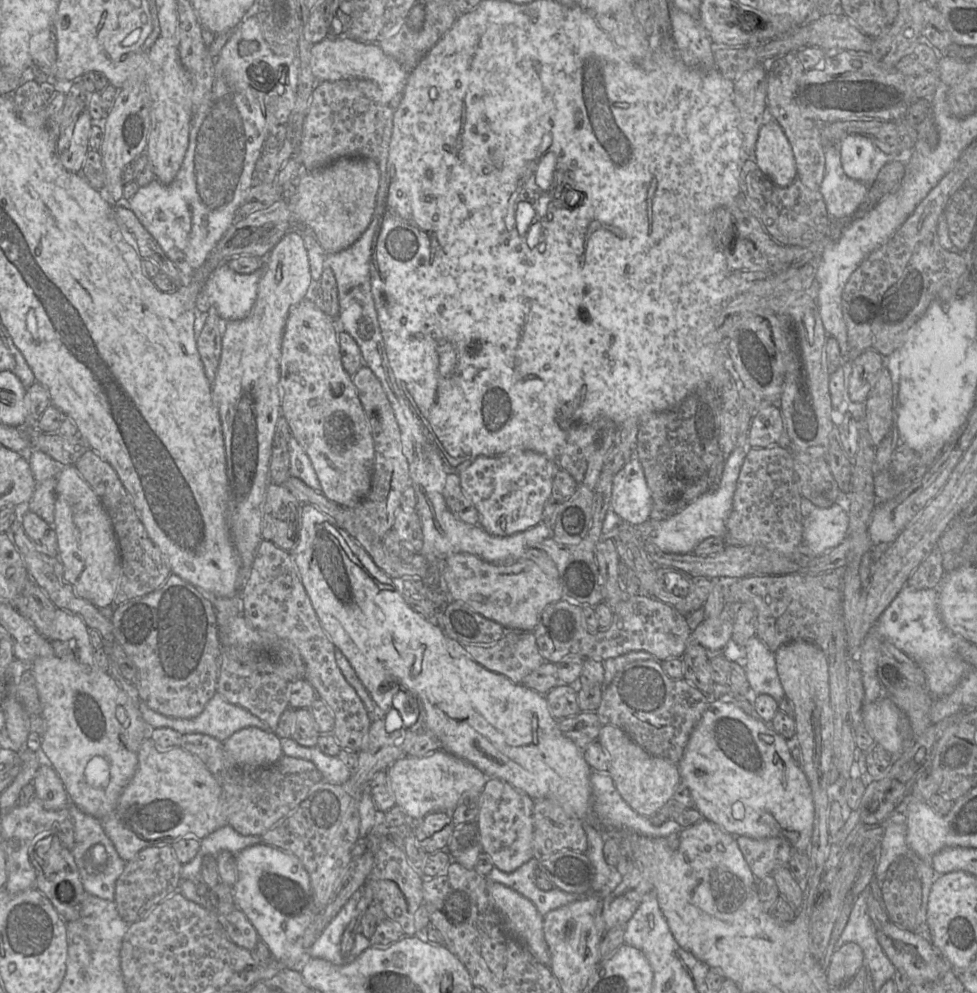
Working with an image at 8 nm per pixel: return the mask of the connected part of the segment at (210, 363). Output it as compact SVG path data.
M213 308L207 314L205 325L196 340L206 378L213 386L221 358L227 321L222 319Z

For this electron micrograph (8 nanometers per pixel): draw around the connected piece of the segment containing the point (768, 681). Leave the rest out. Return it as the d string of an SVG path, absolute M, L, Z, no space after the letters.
M756 635L743 648L742 667L751 689L751 696L767 694L778 703L785 697L773 652Z

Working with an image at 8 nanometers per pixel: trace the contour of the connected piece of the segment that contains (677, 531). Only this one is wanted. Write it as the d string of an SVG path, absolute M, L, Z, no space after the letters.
M741 434L737 438L737 446L725 462L720 484L716 490L701 494L668 518L649 518L642 525L633 526L637 528L644 540L649 540L663 552L674 554L692 553L703 540L709 537L724 537L726 521L732 510L737 480L747 451L747 434Z

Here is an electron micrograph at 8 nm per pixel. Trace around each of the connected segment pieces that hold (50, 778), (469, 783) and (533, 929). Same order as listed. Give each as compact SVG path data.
M45 760L33 779L36 797L47 810L59 810L69 807L70 799L63 783L53 767Z
M443 749L423 757L405 755L393 762L386 771L396 804L414 820L421 820L434 811L451 812L465 793L481 792L488 780L476 766Z
M487 880L487 891L502 916L506 932L523 943L536 960L549 967L551 956L543 933L544 917L535 905L497 882Z

